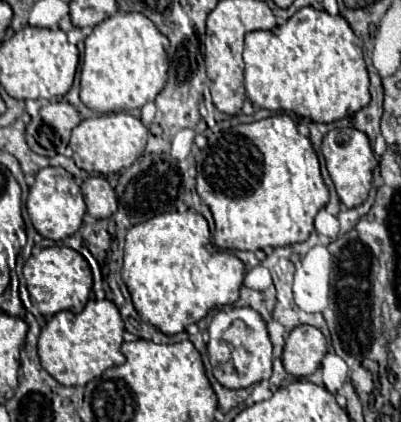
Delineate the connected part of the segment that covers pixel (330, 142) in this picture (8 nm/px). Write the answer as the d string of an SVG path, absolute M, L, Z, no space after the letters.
M354 127L332 129L322 139L322 155L326 159L326 169L334 181L340 201L346 207L356 207L356 205L364 203L368 197L368 191L372 187L372 171L378 167L370 141L366 139L366 133L362 133Z

